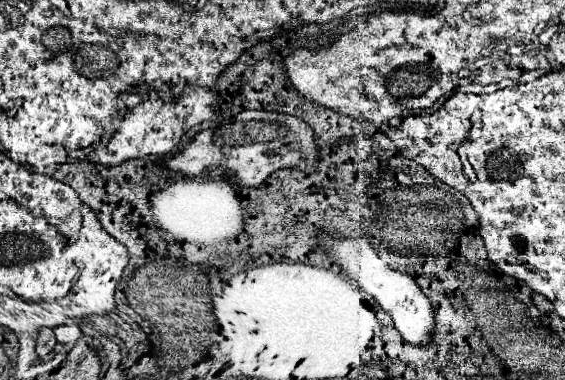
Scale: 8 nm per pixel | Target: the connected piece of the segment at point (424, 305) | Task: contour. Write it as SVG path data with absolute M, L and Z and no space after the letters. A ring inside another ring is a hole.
M318 234L318 240L320 240L324 252L330 254L340 266L344 266L344 270L360 284L360 288L364 292L370 292L370 296L374 296L378 300L378 304L384 310L388 310L388 314L394 320L396 330L408 344L424 346L424 348L430 346L430 342L434 338L434 326L436 326L434 310L432 310L428 296L422 292L422 288L416 284L416 280L410 274L392 270L388 264L384 264L380 260L376 250L362 238L332 240L328 234Z

